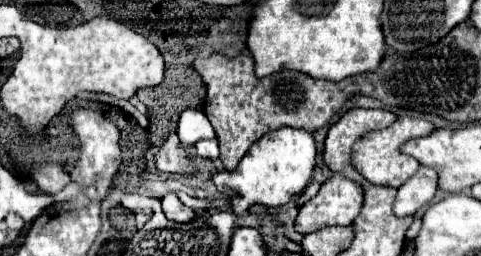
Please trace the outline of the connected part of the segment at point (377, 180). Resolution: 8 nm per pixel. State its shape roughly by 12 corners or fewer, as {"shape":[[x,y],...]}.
{"shape":[[398,118],[354,144],[352,162],[378,186],[398,188],[418,168],[402,154],[412,138],[436,126]]}

